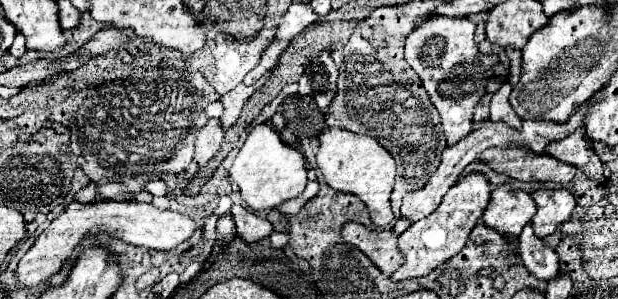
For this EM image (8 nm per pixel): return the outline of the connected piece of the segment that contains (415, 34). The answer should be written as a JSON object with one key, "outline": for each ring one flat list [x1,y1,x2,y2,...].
{"outline":[[429,16,407,36,405,42,405,58,409,66,419,74,431,102,441,114,447,146,457,144,471,132,475,106,483,98,485,86,491,80,489,68,499,60,497,56,483,56,477,50,473,32,475,24,469,18]]}

